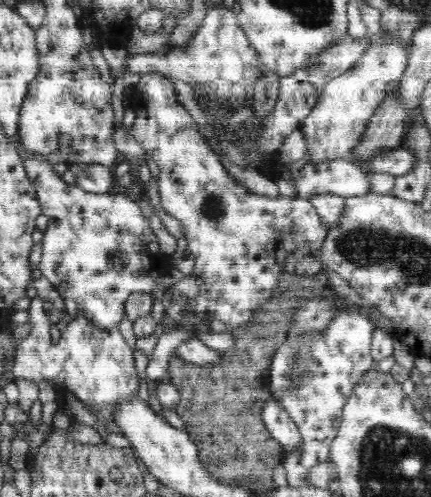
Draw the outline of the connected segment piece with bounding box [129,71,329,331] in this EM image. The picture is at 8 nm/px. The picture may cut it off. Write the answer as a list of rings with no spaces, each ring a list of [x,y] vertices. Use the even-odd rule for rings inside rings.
[[[154,71],[141,73],[136,86],[140,88],[138,92],[142,94],[144,104],[160,104],[135,110],[138,120],[133,122],[129,133],[147,152],[147,157],[158,165],[160,172],[157,186],[161,206],[170,216],[174,216],[182,223],[188,241],[187,250],[190,251],[190,257],[196,260],[192,275],[198,281],[199,293],[192,310],[199,321],[208,323],[215,320],[224,324],[224,328],[228,331],[240,328],[275,294],[276,284],[286,274],[285,264],[289,254],[294,253],[302,244],[308,244],[312,256],[320,254],[329,229],[308,198],[300,196],[291,198],[284,195],[271,198],[251,193],[246,185],[236,183],[207,139],[198,131],[194,118],[178,101],[176,88],[168,77]]]

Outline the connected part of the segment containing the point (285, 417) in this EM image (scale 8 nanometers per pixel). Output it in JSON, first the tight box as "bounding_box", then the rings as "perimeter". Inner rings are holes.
{"bounding_box":[261,396,300,450],"perimeter":[[[268,396],[261,411],[262,422],[270,434],[285,448],[292,450],[300,446],[298,426],[273,396]]]}

